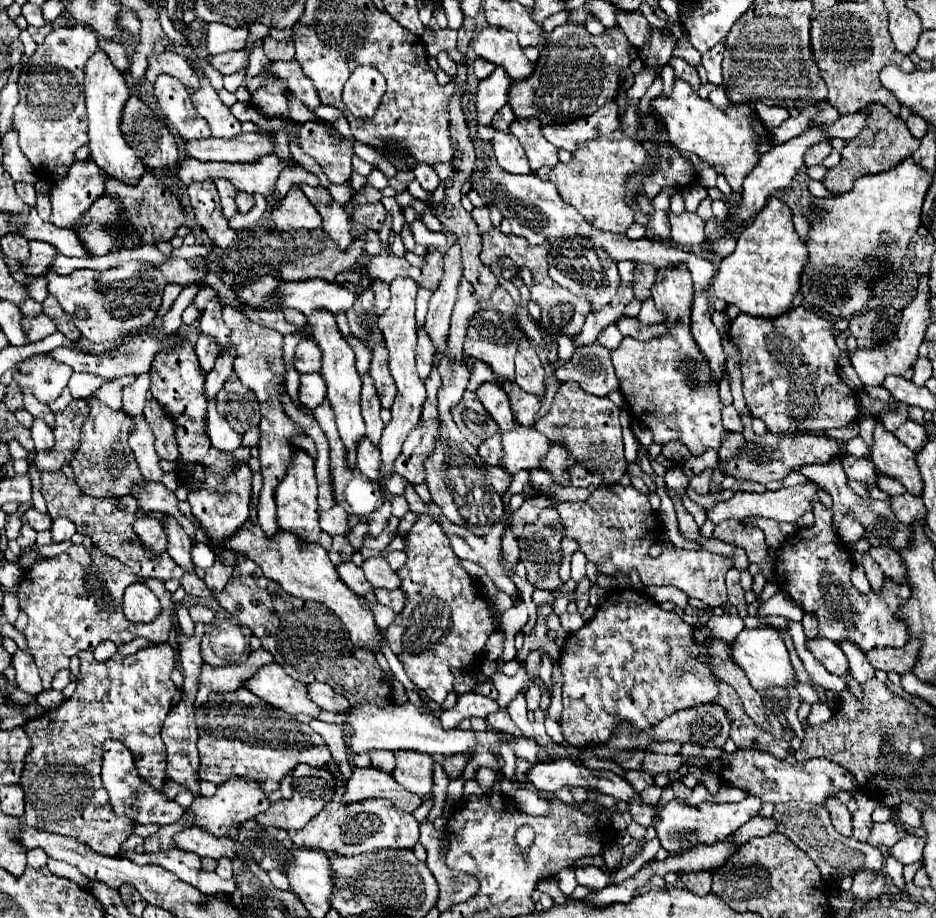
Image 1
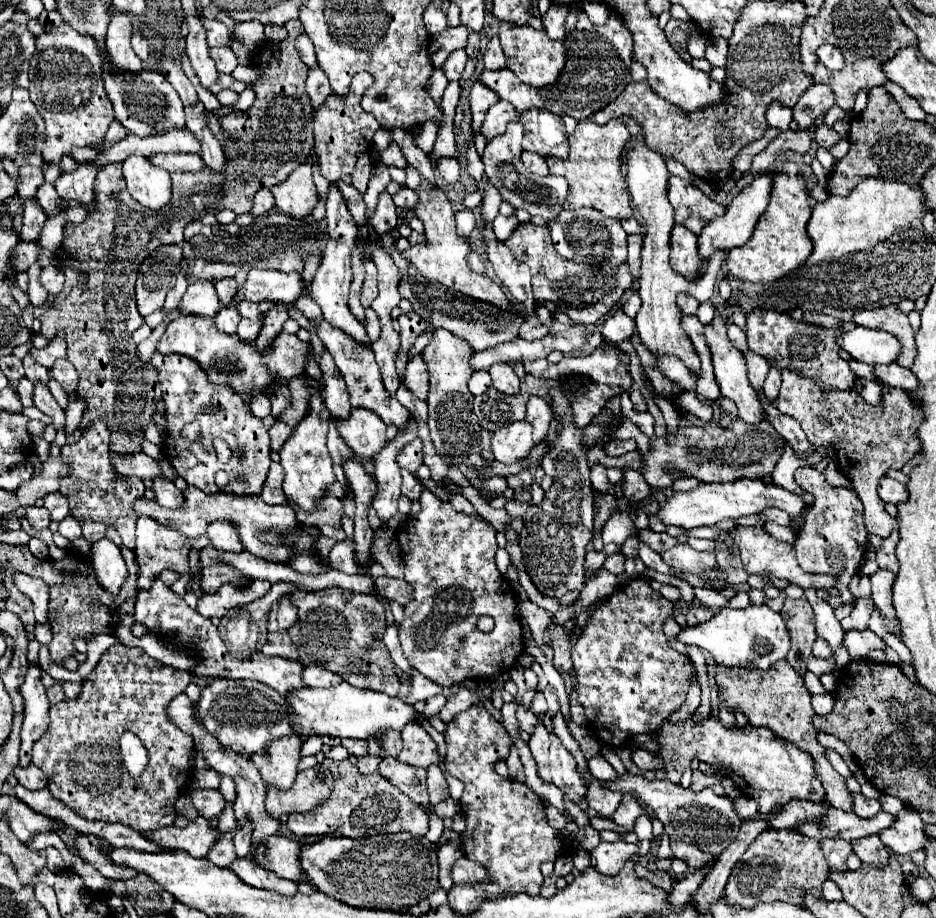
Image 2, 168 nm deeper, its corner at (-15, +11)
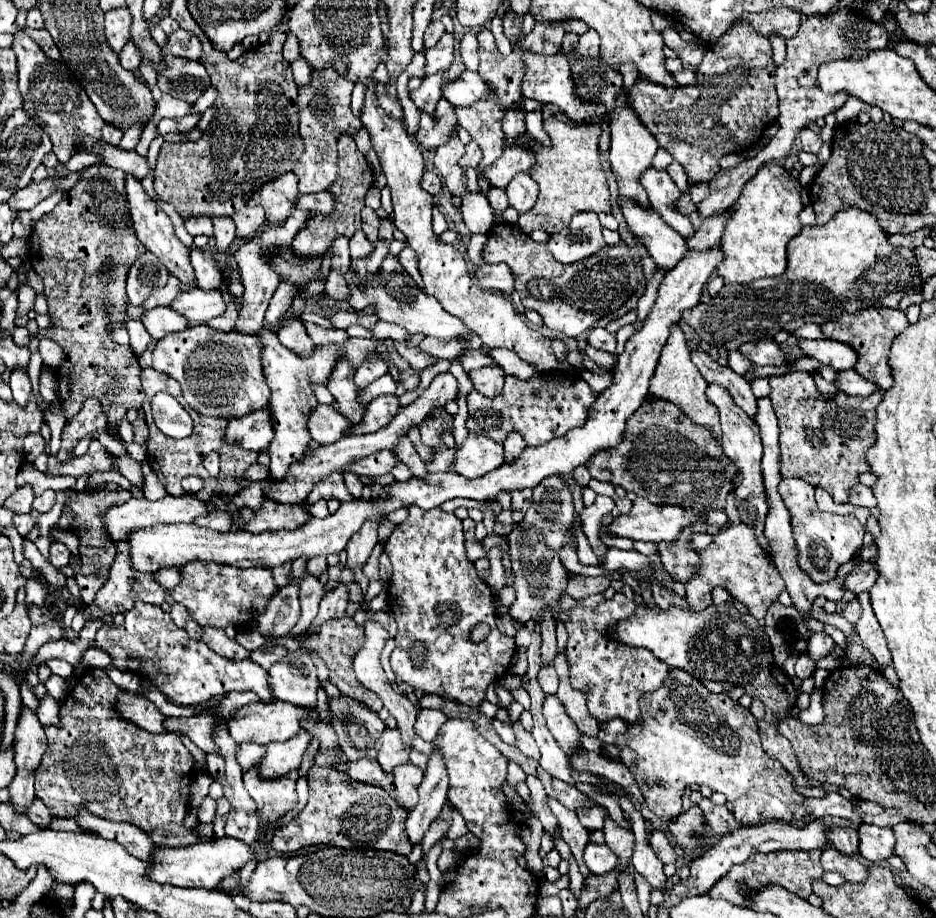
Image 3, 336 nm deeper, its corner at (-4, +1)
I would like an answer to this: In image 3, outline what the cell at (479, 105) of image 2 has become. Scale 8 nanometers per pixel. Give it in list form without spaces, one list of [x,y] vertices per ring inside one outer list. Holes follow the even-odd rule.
[[[441,98],[439,104],[437,104],[435,116],[429,116],[429,114],[421,112],[421,124],[419,124],[419,130],[417,130],[415,138],[421,146],[431,150],[431,148],[441,146],[449,140],[451,126],[457,126],[455,108],[447,100]]]

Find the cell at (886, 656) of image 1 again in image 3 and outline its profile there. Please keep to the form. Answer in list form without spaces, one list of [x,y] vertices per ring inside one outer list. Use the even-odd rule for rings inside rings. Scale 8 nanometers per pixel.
[[[819,632],[819,634],[811,634],[809,646],[807,646],[805,652],[809,654],[809,658],[813,658],[817,662],[817,660],[825,658],[833,648],[835,648],[833,638],[827,636],[827,634],[823,634],[823,632]]]

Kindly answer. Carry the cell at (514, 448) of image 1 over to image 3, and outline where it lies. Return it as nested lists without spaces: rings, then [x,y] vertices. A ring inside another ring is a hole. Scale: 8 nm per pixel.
[[[469,434],[461,446],[455,446],[451,472],[465,478],[479,478],[503,464],[503,446],[479,434]]]

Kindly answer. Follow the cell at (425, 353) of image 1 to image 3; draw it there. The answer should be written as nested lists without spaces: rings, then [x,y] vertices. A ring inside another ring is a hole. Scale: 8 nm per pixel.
[[[383,394],[383,396],[377,396],[365,410],[365,418],[361,424],[353,424],[353,434],[369,434],[369,432],[375,432],[383,426],[387,426],[389,420],[393,420],[393,416],[399,412],[399,402],[397,402],[397,396],[391,396],[391,394]]]

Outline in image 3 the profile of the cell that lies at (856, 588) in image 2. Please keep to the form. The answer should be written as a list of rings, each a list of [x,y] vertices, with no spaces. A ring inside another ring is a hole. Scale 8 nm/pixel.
[[[731,524],[721,532],[713,534],[713,542],[705,550],[697,550],[697,548],[693,550],[701,558],[697,574],[693,574],[685,584],[685,598],[693,610],[705,610],[711,604],[713,588],[721,586],[731,594],[733,600],[747,606],[751,616],[755,616],[757,620],[765,618],[765,610],[781,594],[781,576],[777,568],[773,568],[765,558],[765,554],[761,552],[753,528],[745,524]]]

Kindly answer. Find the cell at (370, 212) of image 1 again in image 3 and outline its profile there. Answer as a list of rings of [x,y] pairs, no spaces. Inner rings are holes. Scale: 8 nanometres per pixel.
[[[363,208],[361,210],[361,230],[365,232],[365,236],[367,236],[367,240],[371,242],[371,244],[375,244],[377,242],[377,230],[379,230],[379,216],[377,216],[377,212],[375,210],[371,210],[371,208]]]

